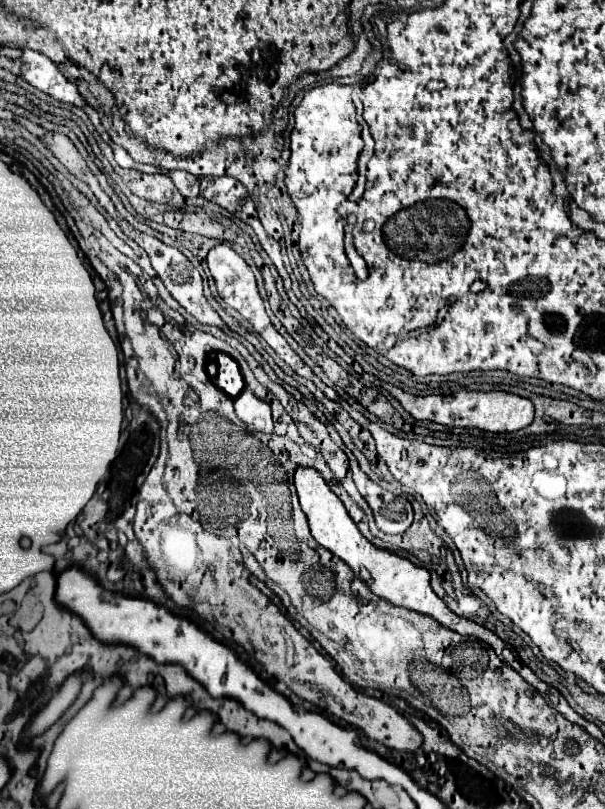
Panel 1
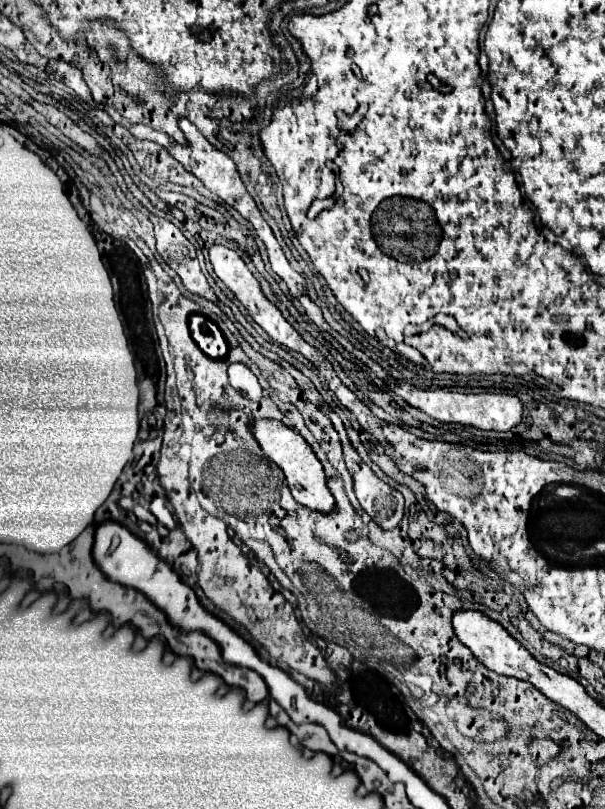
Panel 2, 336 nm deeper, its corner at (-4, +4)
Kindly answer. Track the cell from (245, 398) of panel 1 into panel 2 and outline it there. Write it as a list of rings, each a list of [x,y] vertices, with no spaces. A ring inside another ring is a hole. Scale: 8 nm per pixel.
[[[229,363],[227,375],[229,375],[229,383],[239,393],[243,393],[245,397],[249,397],[249,399],[261,399],[263,397],[263,389],[261,389],[257,377],[251,373],[251,369],[247,365],[243,365],[243,363]]]

